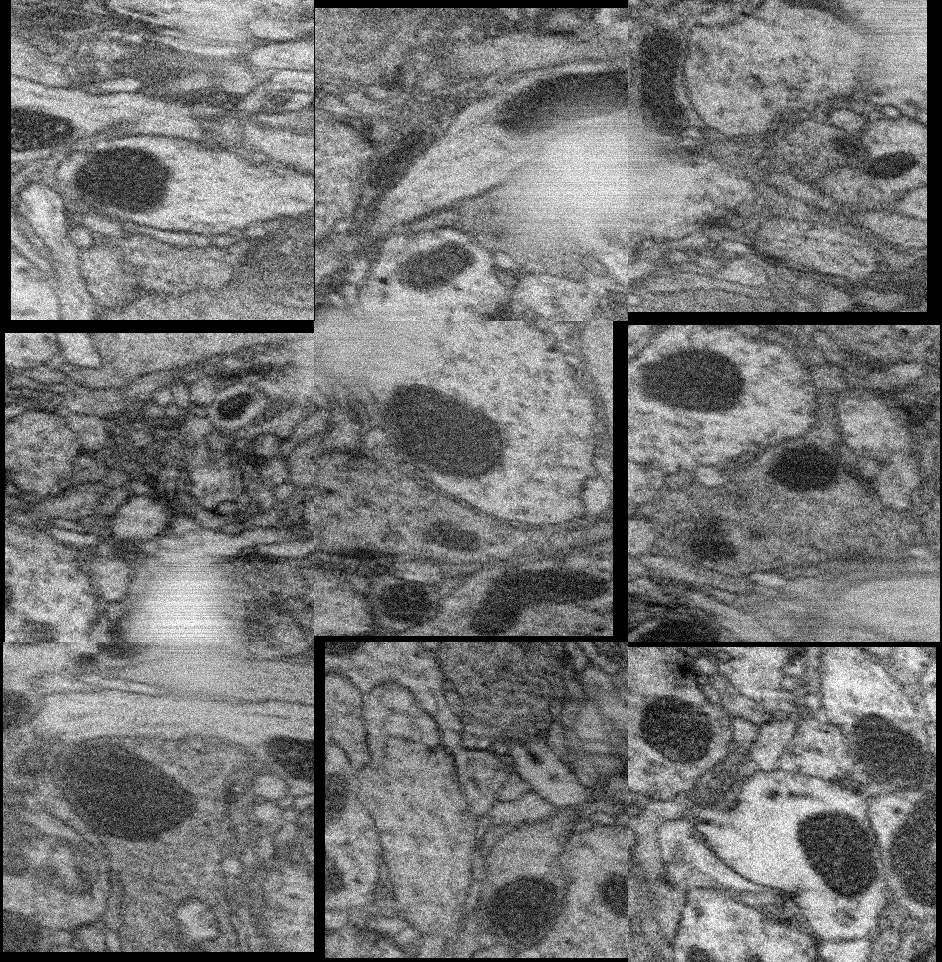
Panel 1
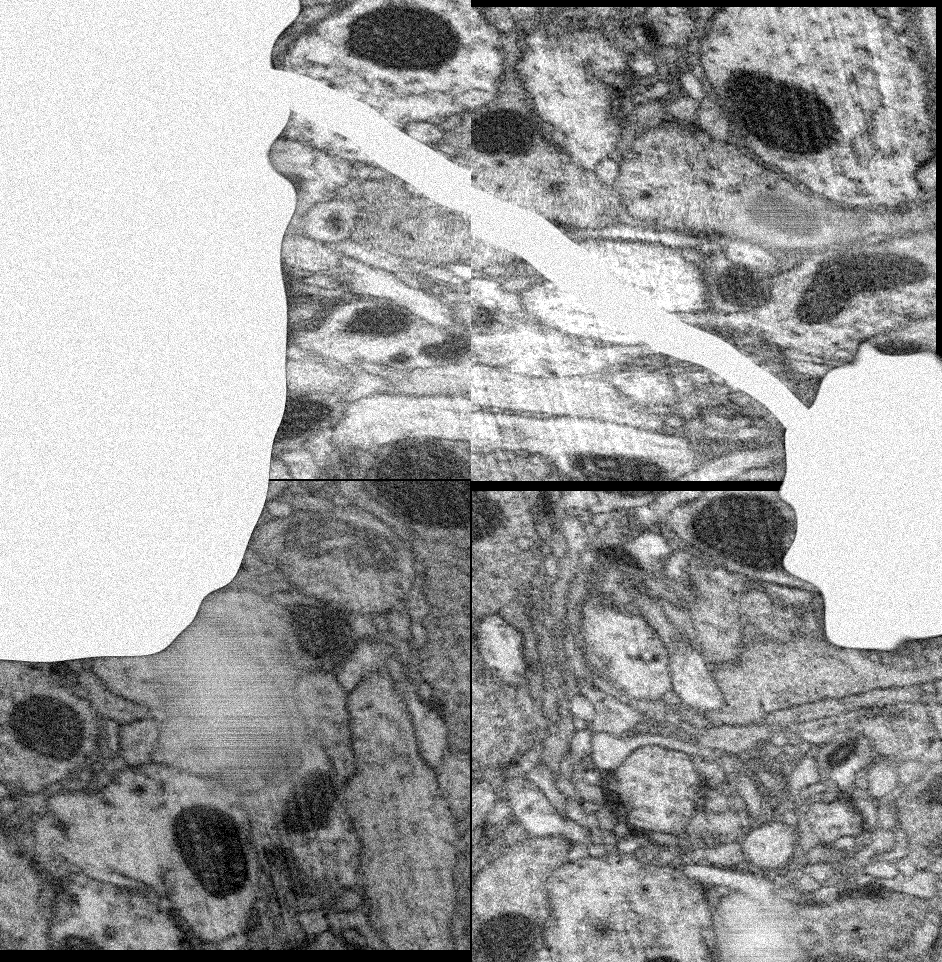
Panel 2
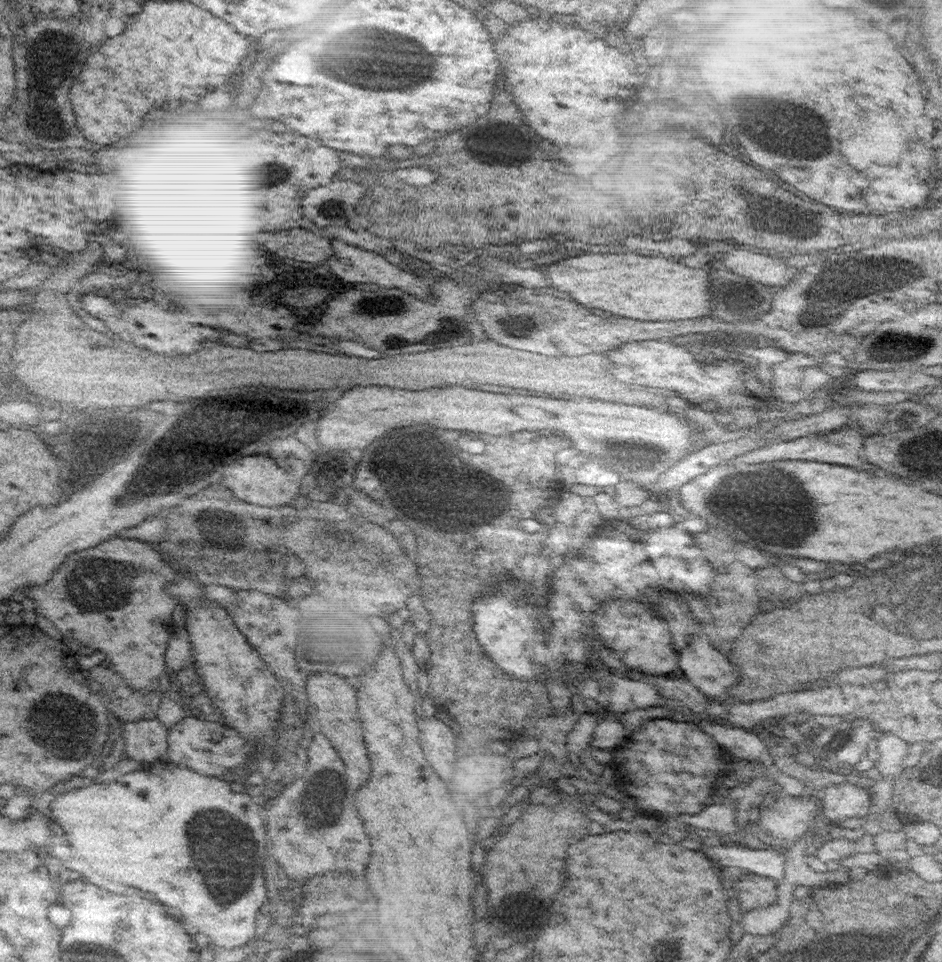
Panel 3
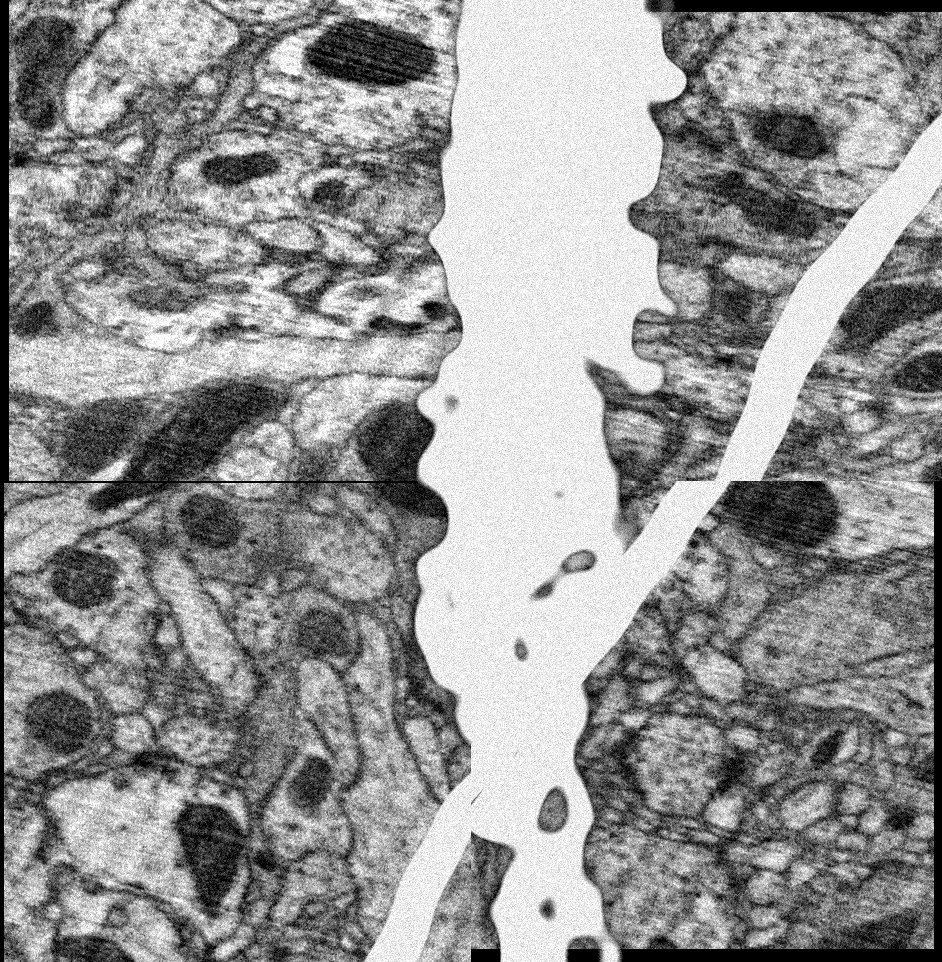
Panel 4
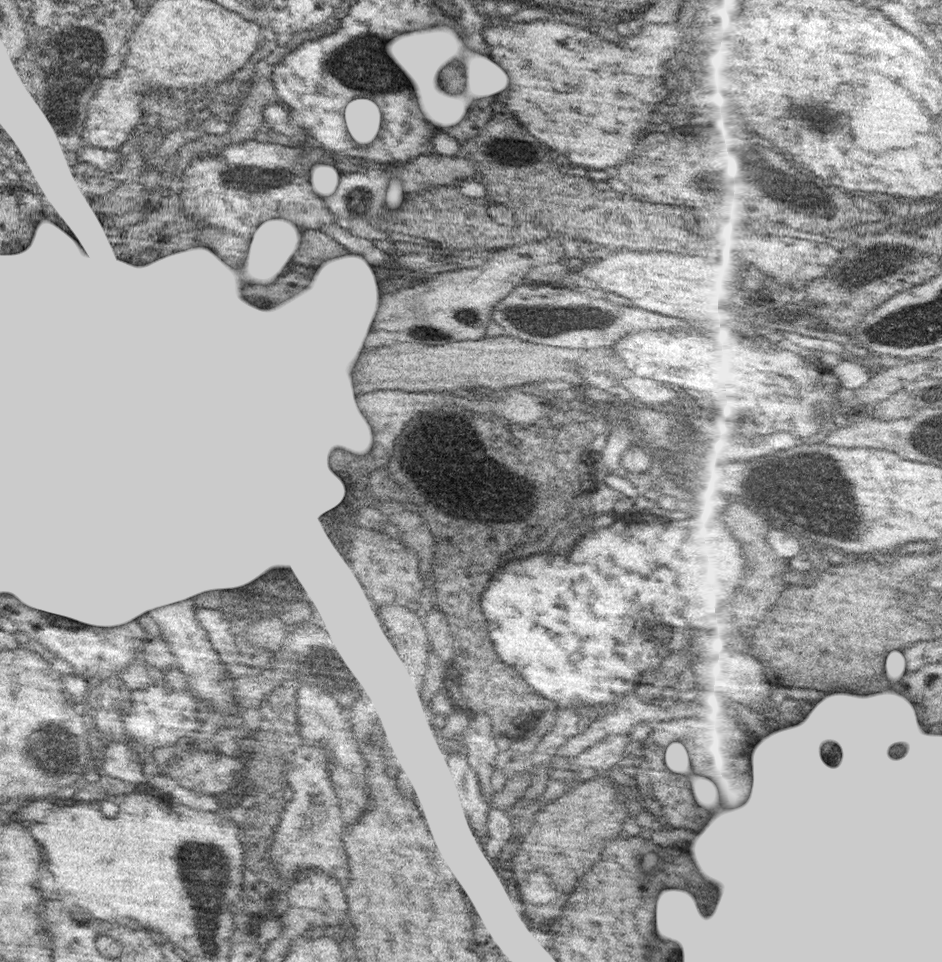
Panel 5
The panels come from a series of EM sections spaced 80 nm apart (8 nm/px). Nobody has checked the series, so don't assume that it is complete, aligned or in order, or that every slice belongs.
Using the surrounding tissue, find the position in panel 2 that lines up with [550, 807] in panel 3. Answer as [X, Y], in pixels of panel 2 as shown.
[542, 832]

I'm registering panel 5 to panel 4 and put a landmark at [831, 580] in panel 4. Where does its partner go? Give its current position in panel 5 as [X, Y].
[842, 568]

